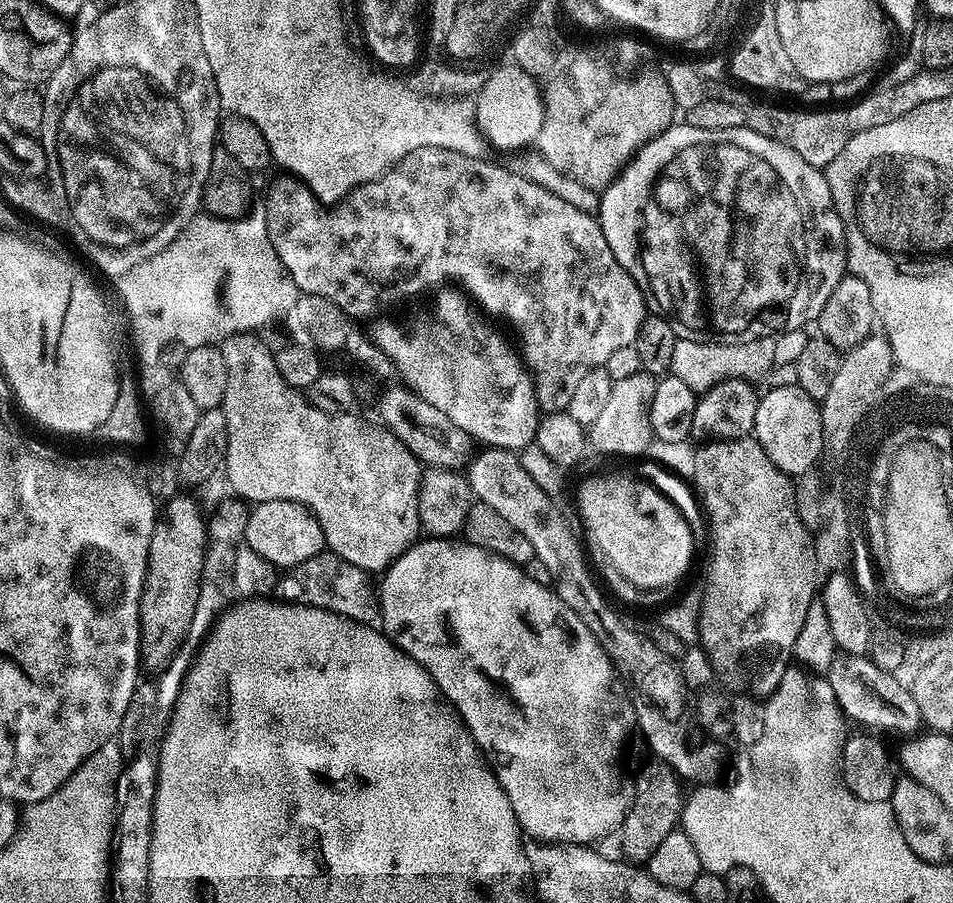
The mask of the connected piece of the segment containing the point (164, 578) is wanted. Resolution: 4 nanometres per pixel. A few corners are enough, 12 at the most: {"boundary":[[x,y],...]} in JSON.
{"boundary":[[172,494],[150,538],[140,658],[180,649],[202,582],[205,513]]}

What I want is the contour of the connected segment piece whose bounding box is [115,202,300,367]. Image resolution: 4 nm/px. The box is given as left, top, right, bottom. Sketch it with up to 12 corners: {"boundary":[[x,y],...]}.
{"boundary":[[266,210],[193,216],[115,284],[157,365],[283,319],[300,295]]}

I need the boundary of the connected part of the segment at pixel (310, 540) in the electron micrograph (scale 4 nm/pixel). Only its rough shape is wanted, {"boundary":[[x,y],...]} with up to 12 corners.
{"boundary":[[252,504],[244,544],[280,570],[326,548],[311,512]]}

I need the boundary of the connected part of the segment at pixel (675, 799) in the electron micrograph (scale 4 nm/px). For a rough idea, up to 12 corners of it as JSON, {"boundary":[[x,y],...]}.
{"boundary":[[652,758],[618,829],[622,856],[648,861],[677,831],[686,792]]}

